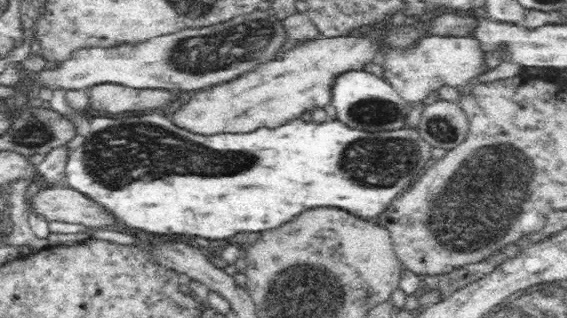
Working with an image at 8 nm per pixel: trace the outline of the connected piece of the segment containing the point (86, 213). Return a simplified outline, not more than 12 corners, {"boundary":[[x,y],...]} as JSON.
{"boundary":[[51,184],[28,200],[48,222],[112,224],[81,192]]}

